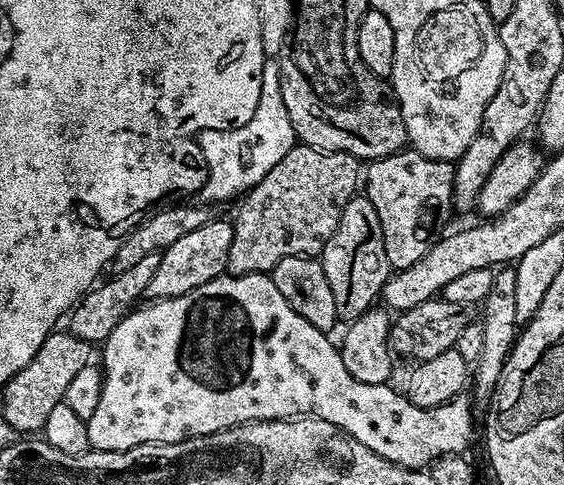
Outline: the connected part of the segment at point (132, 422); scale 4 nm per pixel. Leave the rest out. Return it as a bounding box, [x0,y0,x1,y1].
[87,274,473,469]

